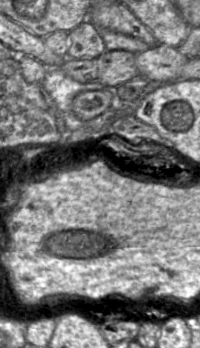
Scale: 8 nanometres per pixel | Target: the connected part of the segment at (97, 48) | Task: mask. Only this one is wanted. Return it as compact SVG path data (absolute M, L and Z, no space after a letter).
M89 19L69 32L67 58L97 59L105 51L100 30Z

